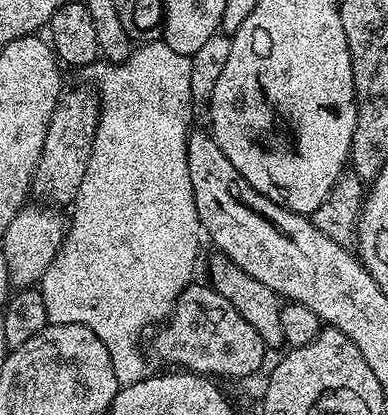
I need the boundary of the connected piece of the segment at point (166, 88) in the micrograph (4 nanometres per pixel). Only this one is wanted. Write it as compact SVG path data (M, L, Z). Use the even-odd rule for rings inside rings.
M162 40L142 43L138 48L132 49L131 55L125 62L108 62L99 60L90 67L89 73L95 83L93 89L99 100L99 123L95 129L95 135L91 141L91 155L89 164L85 168L85 176L81 180L81 188L77 188L77 196L69 210L69 225L67 235L63 237L61 248L49 264L38 289L45 300L45 312L47 321L52 326L61 324L81 324L89 328L109 348L109 360L113 360L113 372L117 376L120 387L129 384L137 384L141 380L151 377L153 367L147 363L143 350L139 347L139 341L147 329L158 327L171 317L171 310L178 300L180 292L186 286L192 285L195 274L195 257L199 254L199 238L201 239L201 227L197 216L197 204L193 200L193 184L189 184L189 160L187 159L187 136L191 122L191 106L193 99L189 88L189 72L191 71L191 59L181 52L173 52L169 44Z

